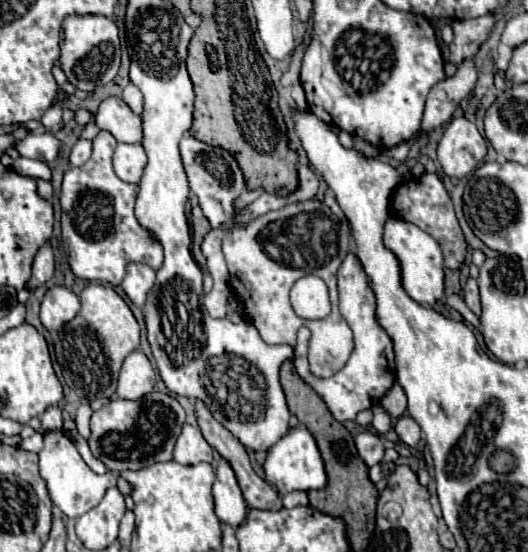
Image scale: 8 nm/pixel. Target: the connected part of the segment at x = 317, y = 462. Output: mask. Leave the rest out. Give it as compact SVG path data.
M303 425L291 429L285 437L281 437L281 441L277 441L269 449L263 467L265 467L267 481L277 487L279 495L285 495L285 493L295 491L295 489L301 489L301 491L321 489L321 487L325 487L325 481L327 481L323 459L319 455L317 443L315 443L313 435L307 431L307 427L303 427Z

